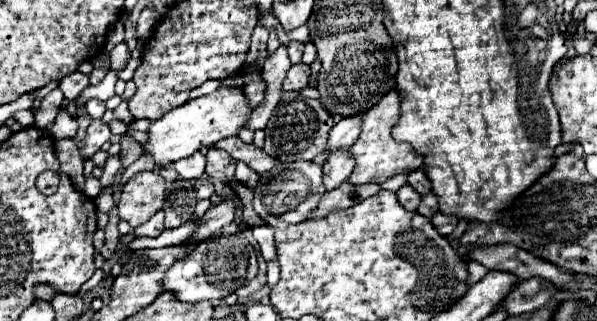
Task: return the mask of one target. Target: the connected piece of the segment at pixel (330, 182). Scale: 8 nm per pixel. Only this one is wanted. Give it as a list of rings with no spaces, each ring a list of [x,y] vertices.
[[[348,151],[330,153],[330,157],[324,163],[324,177],[322,183],[326,191],[338,189],[352,173],[352,157],[348,157]]]

